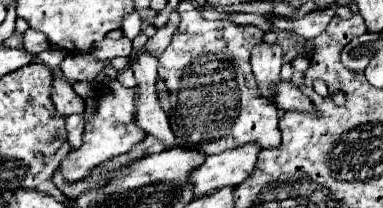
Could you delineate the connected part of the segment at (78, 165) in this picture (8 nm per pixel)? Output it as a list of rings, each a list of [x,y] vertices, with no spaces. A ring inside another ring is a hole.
[[[118,80],[110,82],[108,88],[102,88],[98,92],[98,106],[96,106],[94,116],[86,124],[82,146],[76,150],[72,148],[70,154],[60,164],[60,170],[62,170],[66,182],[74,184],[74,182],[88,178],[94,168],[98,168],[100,164],[104,164],[120,154],[130,152],[138,142],[142,142],[146,138],[146,132],[136,126],[136,100],[134,98],[136,98],[136,90],[124,88]]]

